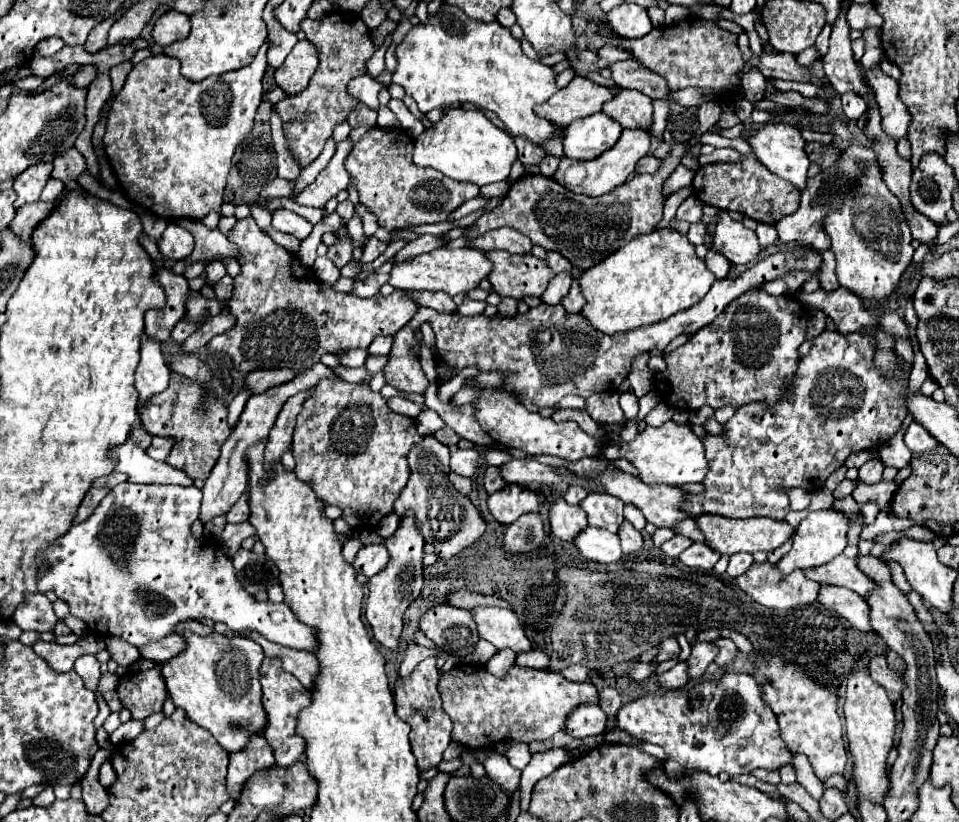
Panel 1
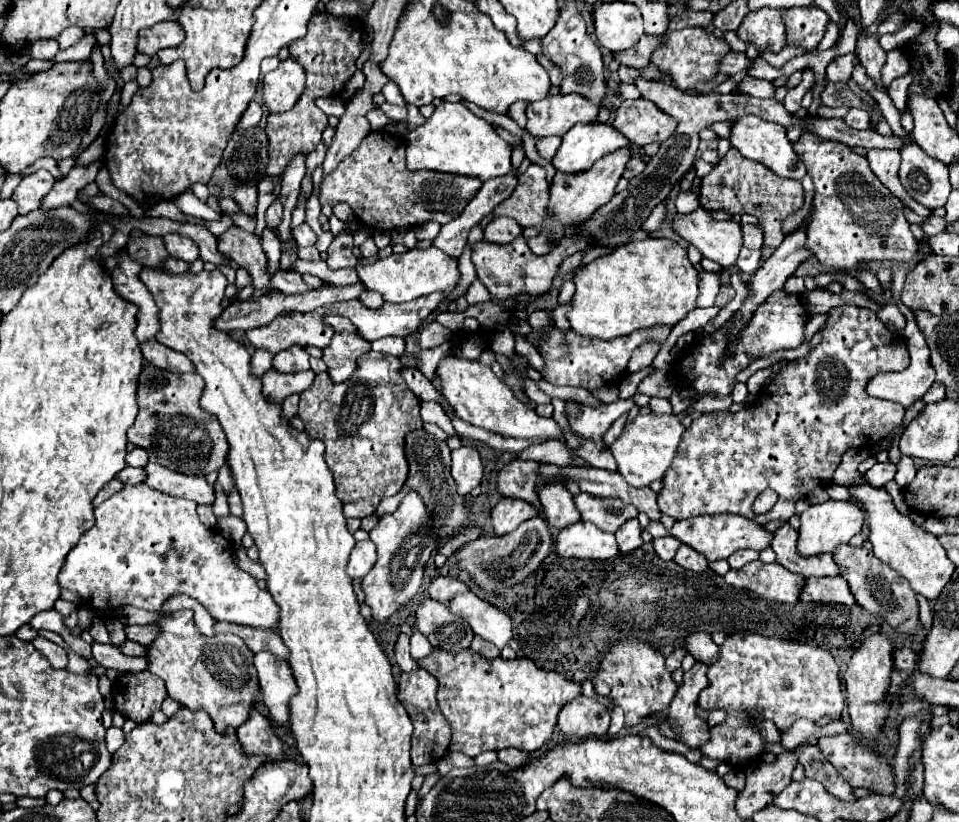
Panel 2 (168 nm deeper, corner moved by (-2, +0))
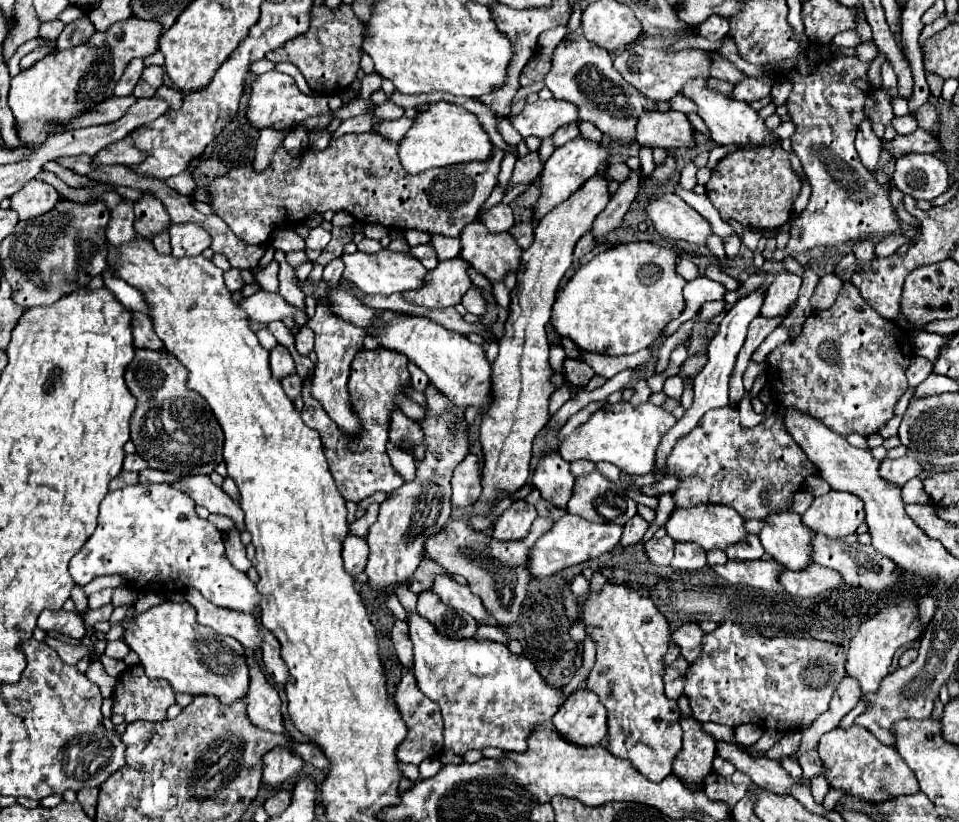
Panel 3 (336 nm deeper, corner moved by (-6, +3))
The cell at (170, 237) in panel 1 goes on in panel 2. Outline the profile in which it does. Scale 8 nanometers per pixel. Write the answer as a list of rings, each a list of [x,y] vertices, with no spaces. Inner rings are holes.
[[[169,233],[163,237],[165,241],[165,247],[167,247],[167,253],[171,257],[177,257],[177,259],[183,259],[187,263],[193,263],[197,257],[199,257],[199,247],[193,239],[185,237],[185,235],[179,235],[179,233]]]

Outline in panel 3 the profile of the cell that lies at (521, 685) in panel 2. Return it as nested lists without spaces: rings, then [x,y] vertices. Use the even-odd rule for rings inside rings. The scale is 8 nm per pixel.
[[[409,614],[407,622],[415,654],[413,674],[419,690],[441,708],[447,750],[459,756],[489,746],[525,752],[533,728],[549,722],[565,702],[561,688],[547,684],[531,660],[509,652],[505,644],[445,638],[419,614]]]

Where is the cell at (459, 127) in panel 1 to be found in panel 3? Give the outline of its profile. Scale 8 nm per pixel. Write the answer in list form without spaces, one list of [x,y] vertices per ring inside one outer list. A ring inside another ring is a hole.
[[[449,102],[431,104],[429,110],[421,112],[411,130],[399,142],[399,158],[409,174],[419,174],[435,166],[451,166],[473,160],[485,162],[489,160],[489,156],[493,156],[493,150],[495,146],[479,124],[477,116],[467,112],[463,106]]]

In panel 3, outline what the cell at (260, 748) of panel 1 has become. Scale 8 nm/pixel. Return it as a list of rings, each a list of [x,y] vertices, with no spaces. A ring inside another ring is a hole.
[[[249,658],[249,694],[245,696],[247,718],[261,730],[269,732],[285,732],[283,718],[281,718],[281,700],[277,690],[267,682],[265,674],[261,672],[259,664]]]

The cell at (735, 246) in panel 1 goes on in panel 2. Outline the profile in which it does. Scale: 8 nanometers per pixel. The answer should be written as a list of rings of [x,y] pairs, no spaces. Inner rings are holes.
[[[699,207],[687,215],[677,213],[673,231],[687,243],[695,245],[707,259],[717,261],[723,269],[733,267],[743,247],[741,225],[735,221],[715,221],[711,211]]]

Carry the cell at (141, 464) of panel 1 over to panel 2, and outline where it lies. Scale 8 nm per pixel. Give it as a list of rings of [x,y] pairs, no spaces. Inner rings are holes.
[[[149,463],[145,467],[145,471],[149,475],[145,483],[157,491],[163,491],[163,493],[175,495],[175,497],[185,497],[199,505],[213,505],[213,501],[215,501],[215,491],[205,481],[205,477],[175,473],[161,465],[155,465],[155,463]]]

